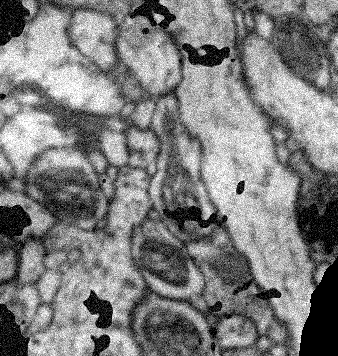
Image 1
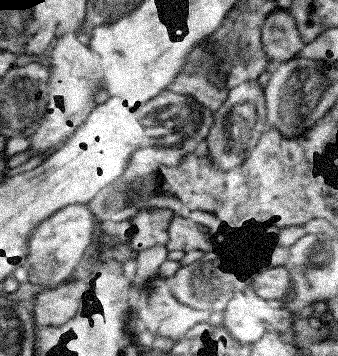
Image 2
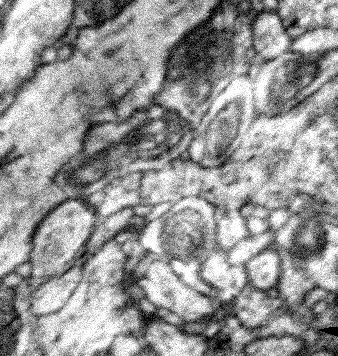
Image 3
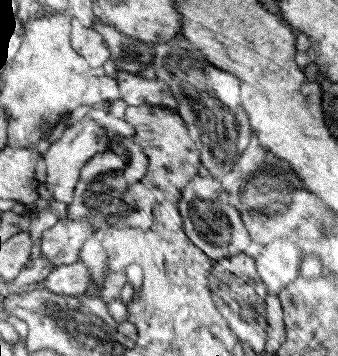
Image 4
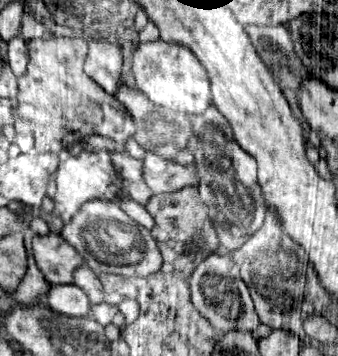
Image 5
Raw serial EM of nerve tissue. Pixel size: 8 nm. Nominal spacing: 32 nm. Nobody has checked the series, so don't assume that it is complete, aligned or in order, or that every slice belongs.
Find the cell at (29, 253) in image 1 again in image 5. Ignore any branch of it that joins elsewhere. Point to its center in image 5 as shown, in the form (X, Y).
(86, 279)

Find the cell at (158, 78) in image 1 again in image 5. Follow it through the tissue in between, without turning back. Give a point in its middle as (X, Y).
(173, 76)

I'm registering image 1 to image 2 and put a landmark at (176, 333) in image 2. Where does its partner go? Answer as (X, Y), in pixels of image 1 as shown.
(2, 140)

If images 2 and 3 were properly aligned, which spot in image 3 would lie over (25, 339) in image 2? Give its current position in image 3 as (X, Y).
(23, 330)

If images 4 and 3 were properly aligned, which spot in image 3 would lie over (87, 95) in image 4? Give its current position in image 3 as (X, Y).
(111, 270)

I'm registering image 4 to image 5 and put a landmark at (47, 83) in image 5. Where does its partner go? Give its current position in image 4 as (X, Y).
(34, 64)

